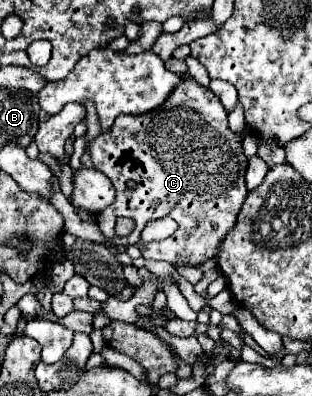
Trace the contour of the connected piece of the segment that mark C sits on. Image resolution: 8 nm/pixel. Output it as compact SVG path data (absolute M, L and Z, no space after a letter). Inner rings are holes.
M187 77L179 89L171 93L171 99L163 103L159 111L151 111L151 115L123 115L113 123L111 131L97 135L89 143L89 153L93 159L93 167L109 177L117 195L111 207L103 209L97 217L101 233L115 243L117 247L127 247L139 243L141 231L147 221L157 217L173 217L179 223L179 229L167 237L165 241L151 241L141 245L141 253L145 259L167 261L171 265L187 263L201 265L203 261L215 257L219 243L225 239L227 231L235 225L237 213L247 197L247 189L243 187L243 167L247 165L247 157L241 149L241 139L229 131L227 113L221 101L205 87L197 85L191 77ZM117 217L131 217L135 221L135 229L127 237L119 237L115 233Z

